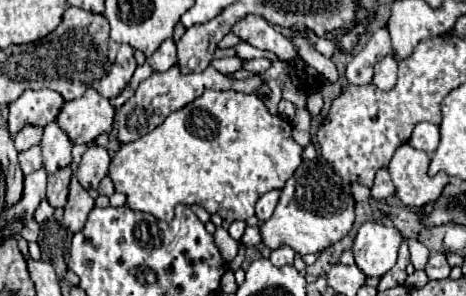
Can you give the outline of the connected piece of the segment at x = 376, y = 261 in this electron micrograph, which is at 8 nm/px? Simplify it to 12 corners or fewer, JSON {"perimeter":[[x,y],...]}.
{"perimeter":[[364,222],[354,258],[366,276],[384,276],[396,262],[402,234]]}

